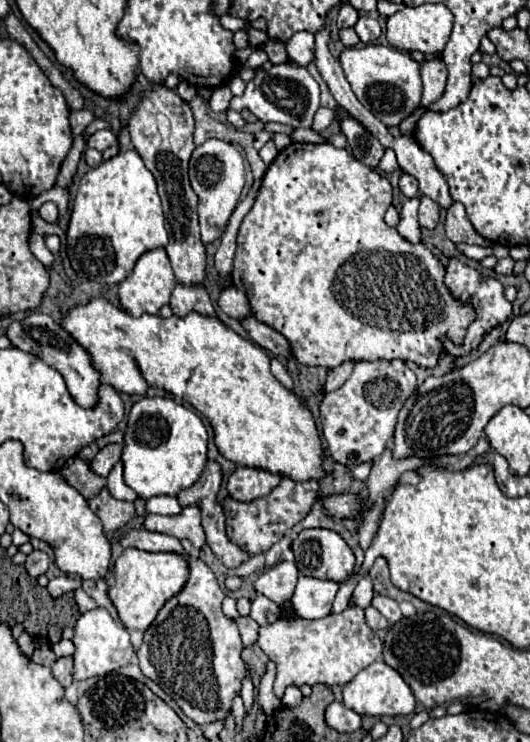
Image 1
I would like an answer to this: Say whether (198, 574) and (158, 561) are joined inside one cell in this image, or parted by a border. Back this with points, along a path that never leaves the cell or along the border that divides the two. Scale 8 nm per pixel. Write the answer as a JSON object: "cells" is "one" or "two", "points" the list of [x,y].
{"cells":"two","points":[[134,548],[144,550],[145,552],[172,552],[183,556],[187,560],[187,582],[185,582],[181,591],[177,592],[175,596]]}

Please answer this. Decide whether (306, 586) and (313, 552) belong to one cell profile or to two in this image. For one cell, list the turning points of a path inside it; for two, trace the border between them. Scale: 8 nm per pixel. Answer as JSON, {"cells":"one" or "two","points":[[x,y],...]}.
{"cells":"two","points":[[300,575],[312,576],[315,578],[325,580],[332,580],[333,582],[339,583]]}

